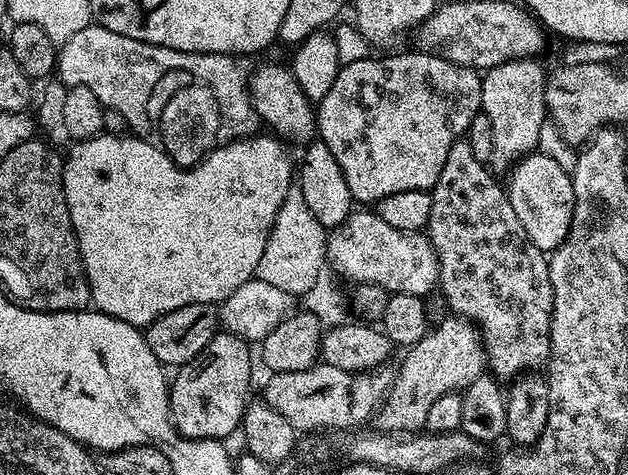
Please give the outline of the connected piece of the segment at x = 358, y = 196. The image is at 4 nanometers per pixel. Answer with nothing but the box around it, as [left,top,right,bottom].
[316,53,482,204]

